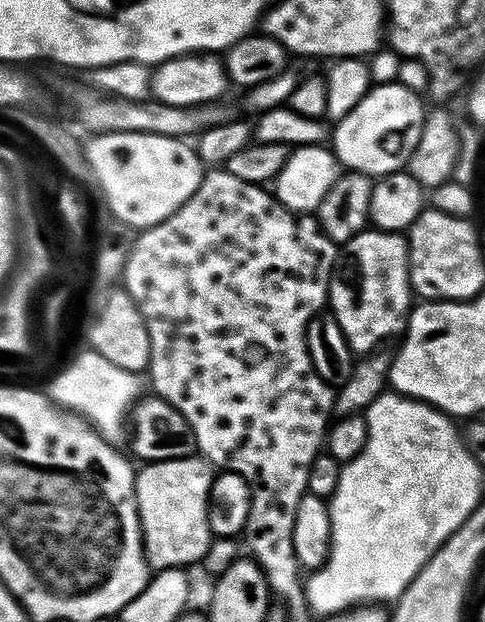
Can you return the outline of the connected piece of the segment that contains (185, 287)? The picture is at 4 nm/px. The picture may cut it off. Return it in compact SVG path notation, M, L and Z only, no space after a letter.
M213 169L209 176L205 175L201 180L201 184L198 186L196 193L190 197L190 199L177 211L171 213L159 224L155 224L153 227L144 228L136 236L136 242L138 244L137 251L134 252L132 262L129 262L127 266L127 273L123 276L124 290L129 292L129 296L132 297L134 305L139 309L139 313L145 319L145 328L149 334L149 366L147 368L147 376L153 382L152 394L156 398L167 401L174 404L179 413L183 413L183 417L187 421L187 425L191 425L191 433L195 437L197 442L197 451L200 452L204 458L208 459L210 464L214 468L224 469L226 471L234 471L243 476L244 479L250 480L253 488L253 504L251 505L251 513L247 513L247 525L243 532L243 539L249 542L248 554L252 558L256 559L257 563L263 569L265 576L269 578L269 585L274 596L282 595L285 599L297 599L302 598L303 595L303 579L302 576L297 576L299 572L299 564L295 557L295 545L293 544L293 530L295 529L295 509L299 509L299 501L306 495L309 489L309 474L311 473L311 465L317 460L319 452L322 450L323 444L327 439L327 428L330 426L331 418L329 419L329 411L334 410L335 407L335 391L320 379L319 373L313 367L312 357L309 355L308 341L306 335L308 333L309 323L318 318L319 312L317 310L320 307L326 306L329 297L329 276L333 274L333 268L339 258L338 244L333 240L325 236L325 230L321 228L321 224L317 222L316 218L309 213L298 213L296 211L288 211L282 203L277 199L276 194L272 190L264 191L264 186L256 183L248 183L247 181L240 180L239 177L235 177L226 169Z

